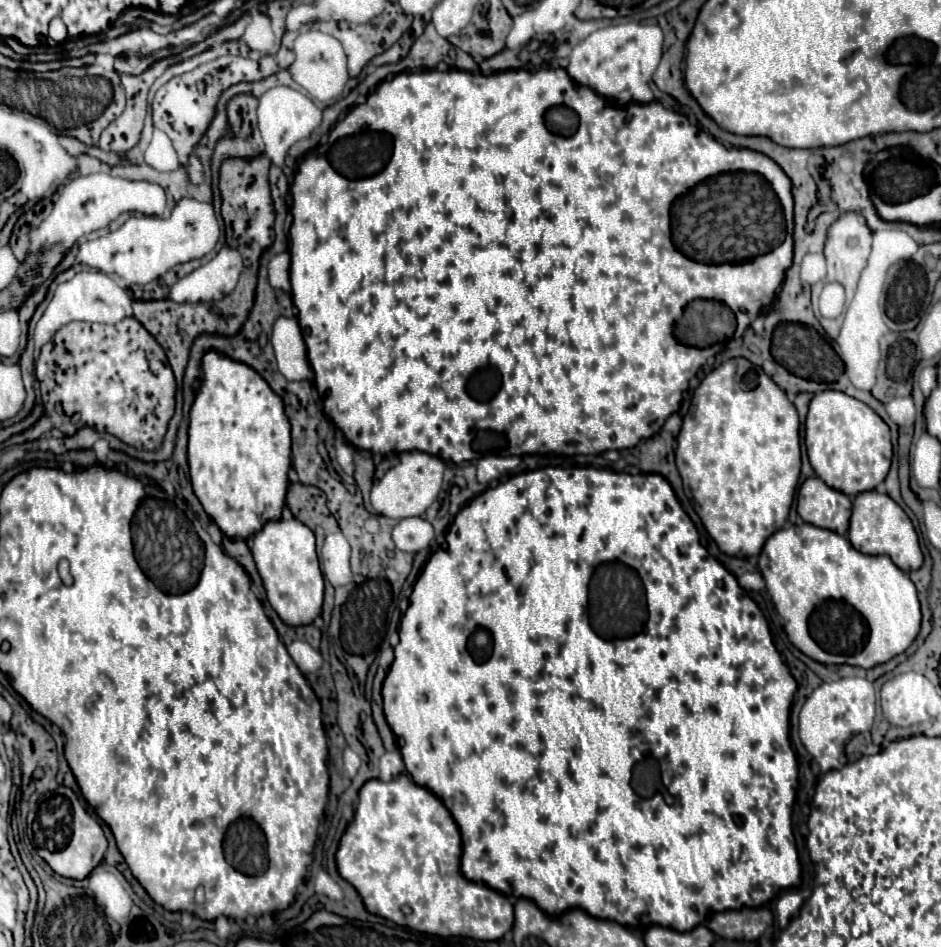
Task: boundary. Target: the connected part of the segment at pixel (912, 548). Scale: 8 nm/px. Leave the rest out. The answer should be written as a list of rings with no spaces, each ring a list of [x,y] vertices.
[[[876,490],[862,492],[856,496],[854,508],[852,508],[852,518],[850,518],[848,540],[862,554],[890,556],[892,562],[904,572],[918,570],[924,562],[918,534],[916,534],[916,530],[908,518],[908,514],[888,494],[880,494]]]

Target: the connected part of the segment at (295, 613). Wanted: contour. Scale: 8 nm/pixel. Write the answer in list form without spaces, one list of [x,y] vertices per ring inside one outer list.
[[[276,520],[268,522],[260,532],[256,532],[248,544],[254,554],[268,602],[282,618],[282,622],[288,626],[312,624],[314,618],[320,616],[324,602],[324,578],[318,566],[314,532],[298,520]]]

